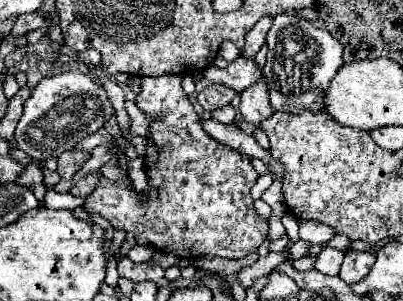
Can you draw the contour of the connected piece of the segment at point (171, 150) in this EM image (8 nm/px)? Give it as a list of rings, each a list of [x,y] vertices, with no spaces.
[[[160,75],[160,77],[142,77],[140,95],[136,97],[136,105],[154,117],[150,131],[146,135],[146,173],[148,173],[148,205],[142,207],[138,203],[138,193],[134,191],[132,183],[114,185],[102,177],[98,189],[86,197],[84,207],[92,213],[98,213],[110,221],[114,229],[126,231],[128,239],[122,245],[120,253],[126,255],[136,245],[152,245],[164,253],[172,253],[176,257],[200,257],[212,255],[227,259],[240,259],[254,253],[260,243],[266,241],[268,223],[262,219],[254,209],[254,199],[250,195],[252,185],[258,181],[258,173],[252,167],[250,159],[216,139],[212,139],[204,129],[202,123],[192,109],[184,89],[182,89],[182,75]]]

